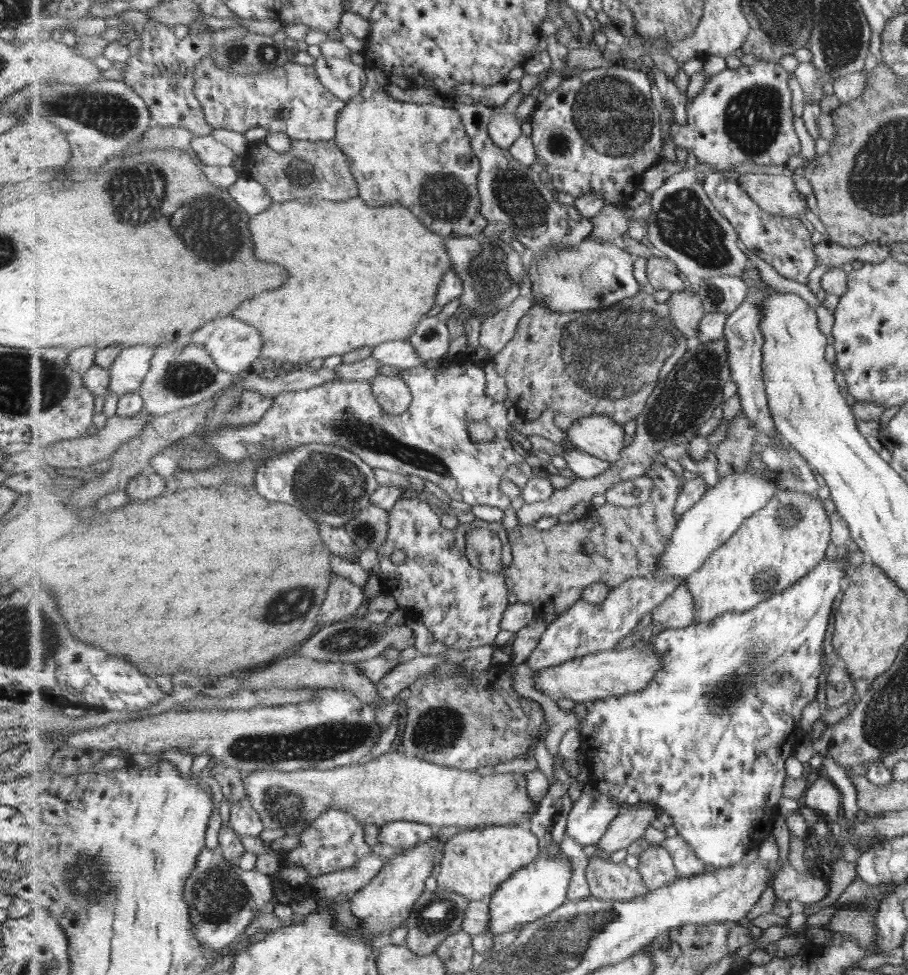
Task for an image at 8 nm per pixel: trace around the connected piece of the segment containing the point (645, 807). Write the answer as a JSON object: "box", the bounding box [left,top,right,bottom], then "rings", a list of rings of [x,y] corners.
{"box":[596,803,661,856],"rings":[[[653,803],[624,806],[615,820],[611,821],[605,836],[596,844],[608,856],[629,848],[637,838],[641,838],[651,827],[651,821],[659,818],[661,808]]]}

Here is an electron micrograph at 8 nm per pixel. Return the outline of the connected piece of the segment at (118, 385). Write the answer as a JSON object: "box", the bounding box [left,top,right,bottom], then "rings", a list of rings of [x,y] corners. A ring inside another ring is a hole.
{"box":[109,344,155,398],"rings":[[[151,344],[124,347],[110,368],[109,393],[115,393],[121,398],[124,394],[139,391],[151,370],[155,347]]]}

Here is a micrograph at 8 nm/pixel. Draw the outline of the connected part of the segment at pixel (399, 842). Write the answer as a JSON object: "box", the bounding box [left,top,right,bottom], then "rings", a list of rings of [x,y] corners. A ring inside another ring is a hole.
{"box":[378,821,435,848],"rings":[[[397,821],[379,827],[378,840],[381,843],[402,848],[417,846],[434,836],[435,828],[421,822]]]}

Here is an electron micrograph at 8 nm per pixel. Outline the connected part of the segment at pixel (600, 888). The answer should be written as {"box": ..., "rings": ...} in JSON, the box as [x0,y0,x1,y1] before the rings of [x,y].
{"box":[587,856,652,903],"rings":[[[592,856],[587,866],[587,879],[592,898],[603,901],[625,903],[652,892],[638,867],[613,863],[609,858],[603,860],[599,856]]]}

